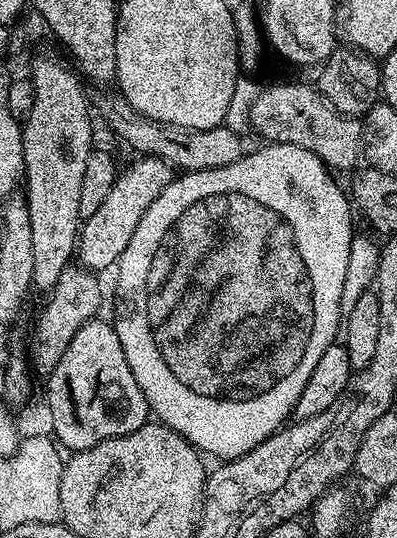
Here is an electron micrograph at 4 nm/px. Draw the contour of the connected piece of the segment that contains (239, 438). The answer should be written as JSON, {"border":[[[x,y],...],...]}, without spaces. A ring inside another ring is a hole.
{"border":[[[269,143],[268,145],[261,146],[265,147],[251,152],[250,155],[249,152],[242,154],[241,159],[231,165],[223,165],[219,169],[178,174],[169,182],[167,189],[163,189],[163,193],[159,193],[159,197],[155,197],[155,201],[151,201],[151,209],[147,209],[147,213],[143,213],[139,225],[135,225],[135,233],[131,237],[131,241],[127,241],[127,249],[123,249],[120,259],[115,264],[115,272],[117,271],[117,319],[114,318],[112,320],[112,325],[119,333],[119,341],[123,345],[123,353],[127,357],[127,365],[131,365],[131,373],[135,373],[135,381],[139,381],[139,389],[143,389],[143,397],[149,402],[150,412],[160,422],[164,423],[166,427],[170,427],[172,431],[179,433],[192,447],[197,448],[198,451],[206,456],[214,455],[217,461],[237,459],[243,453],[255,449],[255,445],[267,441],[267,437],[271,437],[281,430],[286,420],[292,416],[293,406],[299,401],[299,393],[303,393],[303,385],[307,385],[312,371],[315,370],[315,365],[319,362],[319,357],[323,357],[323,349],[327,349],[327,345],[331,345],[338,338],[339,328],[343,323],[343,316],[340,311],[340,298],[343,297],[347,261],[355,236],[355,230],[353,230],[354,212],[351,210],[350,196],[346,192],[345,195],[341,192],[340,185],[333,180],[335,178],[334,172],[326,167],[325,162],[319,157],[315,157],[315,153],[290,143]]]}

